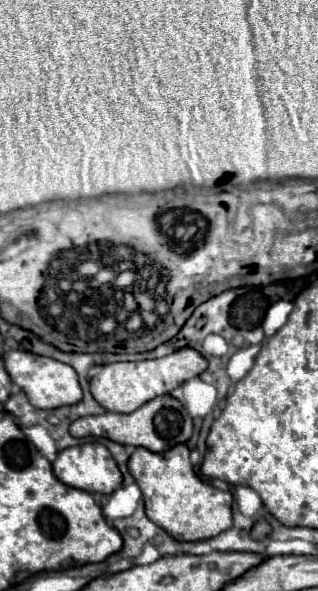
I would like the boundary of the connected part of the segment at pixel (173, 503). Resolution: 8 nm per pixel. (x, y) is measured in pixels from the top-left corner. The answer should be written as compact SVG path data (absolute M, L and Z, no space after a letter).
M177 444L165 452L151 452L147 448L135 448L129 462L129 472L139 484L145 500L145 512L149 520L165 528L169 536L181 542L207 540L223 530L231 528L231 492L223 492L207 482L203 482L189 462L189 448Z

